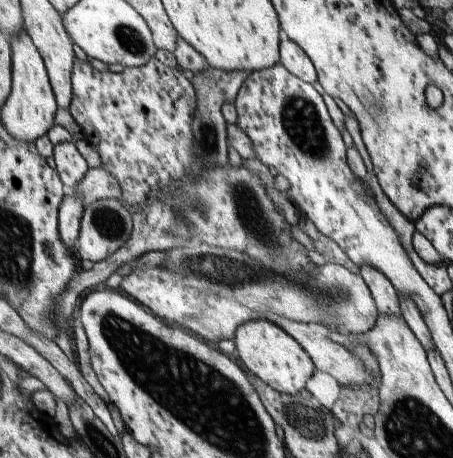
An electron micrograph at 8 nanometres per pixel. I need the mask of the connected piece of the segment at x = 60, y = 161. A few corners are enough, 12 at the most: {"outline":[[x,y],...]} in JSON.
{"outline":[[71,142],[53,146],[67,191],[86,176],[88,164]]}

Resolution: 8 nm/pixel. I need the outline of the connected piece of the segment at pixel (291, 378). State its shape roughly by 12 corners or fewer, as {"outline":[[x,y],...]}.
{"outline":[[267,319],[233,343],[254,376],[298,394],[314,372],[304,348]]}

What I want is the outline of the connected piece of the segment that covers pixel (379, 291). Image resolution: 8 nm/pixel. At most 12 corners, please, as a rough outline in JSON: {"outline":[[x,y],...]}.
{"outline":[[360,266],[379,314],[401,314],[397,290],[374,266]]}

